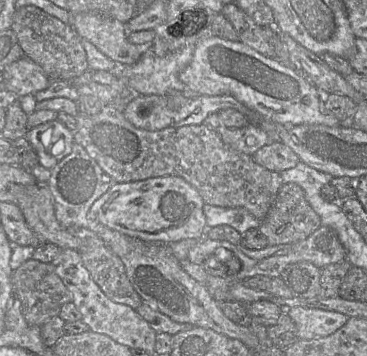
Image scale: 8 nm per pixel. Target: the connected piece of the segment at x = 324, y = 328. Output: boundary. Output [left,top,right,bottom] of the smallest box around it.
[287,306,348,340]

